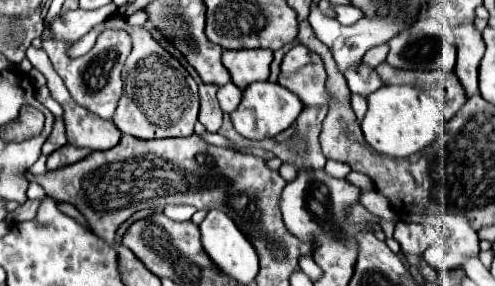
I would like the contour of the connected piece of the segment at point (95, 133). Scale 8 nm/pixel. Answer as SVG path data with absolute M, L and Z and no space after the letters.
M30 46L28 52L26 52L26 58L32 62L32 66L34 66L36 70L40 70L40 72L44 74L46 86L48 86L48 90L50 90L50 96L52 96L52 98L62 106L62 110L64 110L64 124L66 124L68 144L74 144L74 146L78 146L78 148L90 148L90 150L108 150L108 148L112 148L112 146L116 146L116 144L120 142L122 132L120 132L110 120L102 120L102 118L98 118L96 114L90 114L86 108L78 106L78 104L70 98L70 92L66 90L66 86L64 86L64 82L60 80L60 76L54 74L54 68L50 66L50 60L46 58L46 52L44 52L44 50L38 50L38 48Z

